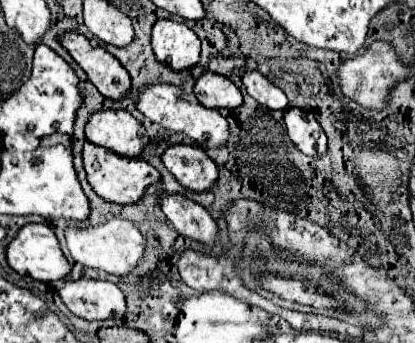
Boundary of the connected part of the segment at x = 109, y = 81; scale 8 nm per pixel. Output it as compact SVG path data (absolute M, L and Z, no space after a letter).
M67 31L61 35L59 43L69 51L75 63L87 73L89 81L109 99L121 99L129 91L131 79L123 65L107 53L103 47L93 47L89 39L77 31Z

